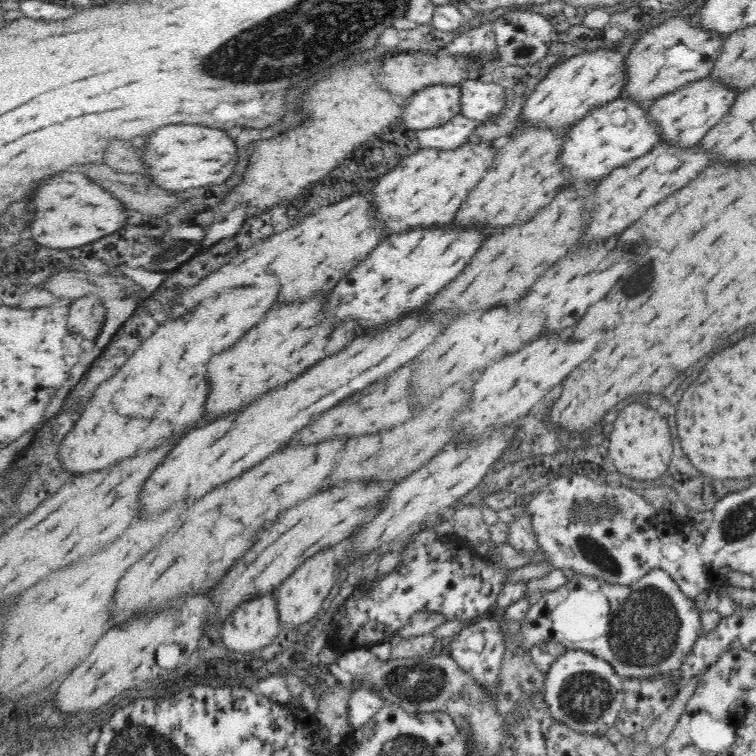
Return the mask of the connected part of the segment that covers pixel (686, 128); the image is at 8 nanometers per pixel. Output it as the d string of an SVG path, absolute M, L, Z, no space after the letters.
M692 82L647 105L647 112L650 112L648 118L652 118L660 126L660 138L664 142L672 142L680 146L696 146L706 136L706 132L724 118L728 106L736 102L736 94L738 94L736 90L730 90L726 86Z

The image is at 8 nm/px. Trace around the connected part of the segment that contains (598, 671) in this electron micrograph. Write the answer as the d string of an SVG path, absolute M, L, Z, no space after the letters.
M568 649L556 658L544 677L543 697L552 718L586 734L604 735L615 723L623 705L623 679L604 659L585 651Z

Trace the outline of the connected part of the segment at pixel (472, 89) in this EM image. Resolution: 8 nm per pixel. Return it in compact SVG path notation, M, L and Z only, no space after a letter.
M495 78L467 80L460 87L462 115L480 123L492 120L504 108L506 95Z

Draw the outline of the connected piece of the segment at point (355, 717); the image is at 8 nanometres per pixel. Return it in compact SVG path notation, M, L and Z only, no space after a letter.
M353 687L348 700L348 721L352 728L361 727L386 704L374 689Z

